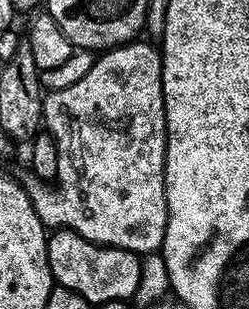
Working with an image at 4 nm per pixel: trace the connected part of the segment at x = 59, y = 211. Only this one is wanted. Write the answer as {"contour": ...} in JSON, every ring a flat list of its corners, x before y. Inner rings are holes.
{"contour":[[137,39,101,52,90,71,86,71,86,76,78,79,74,87,51,91,50,97,56,101,72,101,72,117,76,120,72,129,88,149,65,148,54,183,40,181,31,175,23,178,24,190,34,203,34,211,45,230,69,229,82,235,82,239,99,245,118,247,137,255,155,254,163,246,168,226,168,204,164,194,164,148,168,145,168,128,164,122,161,50,147,40]]}

